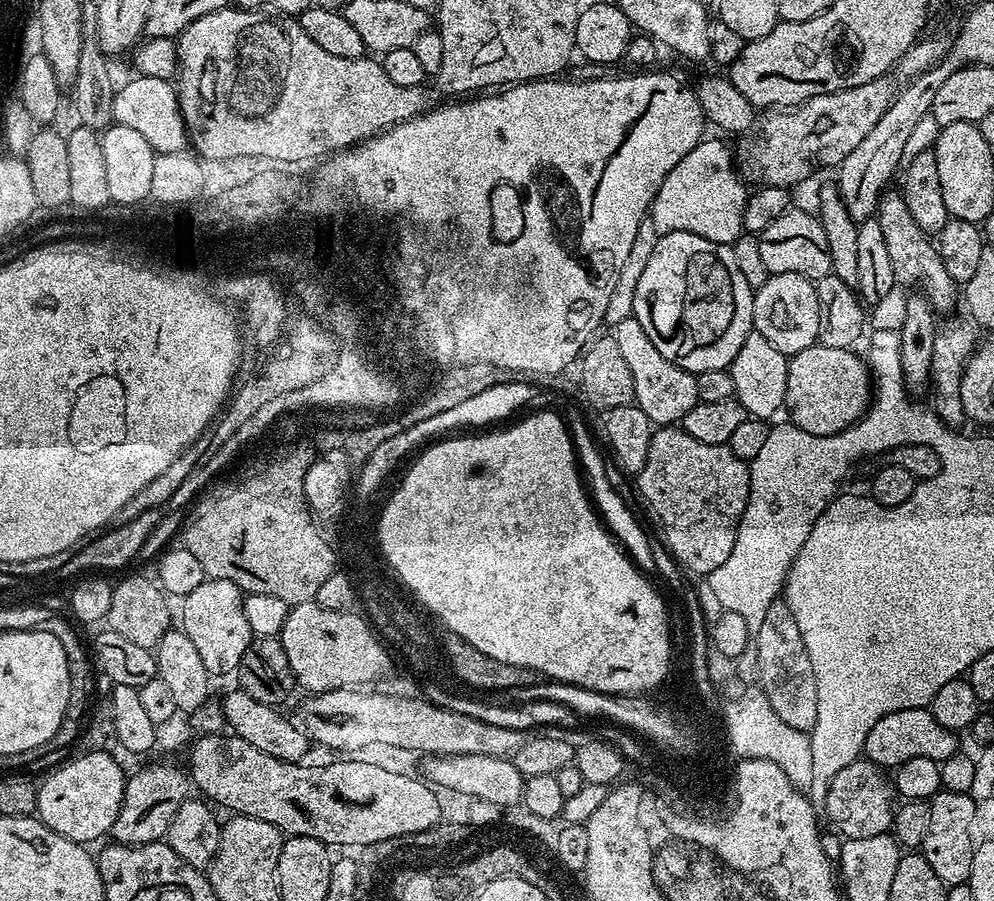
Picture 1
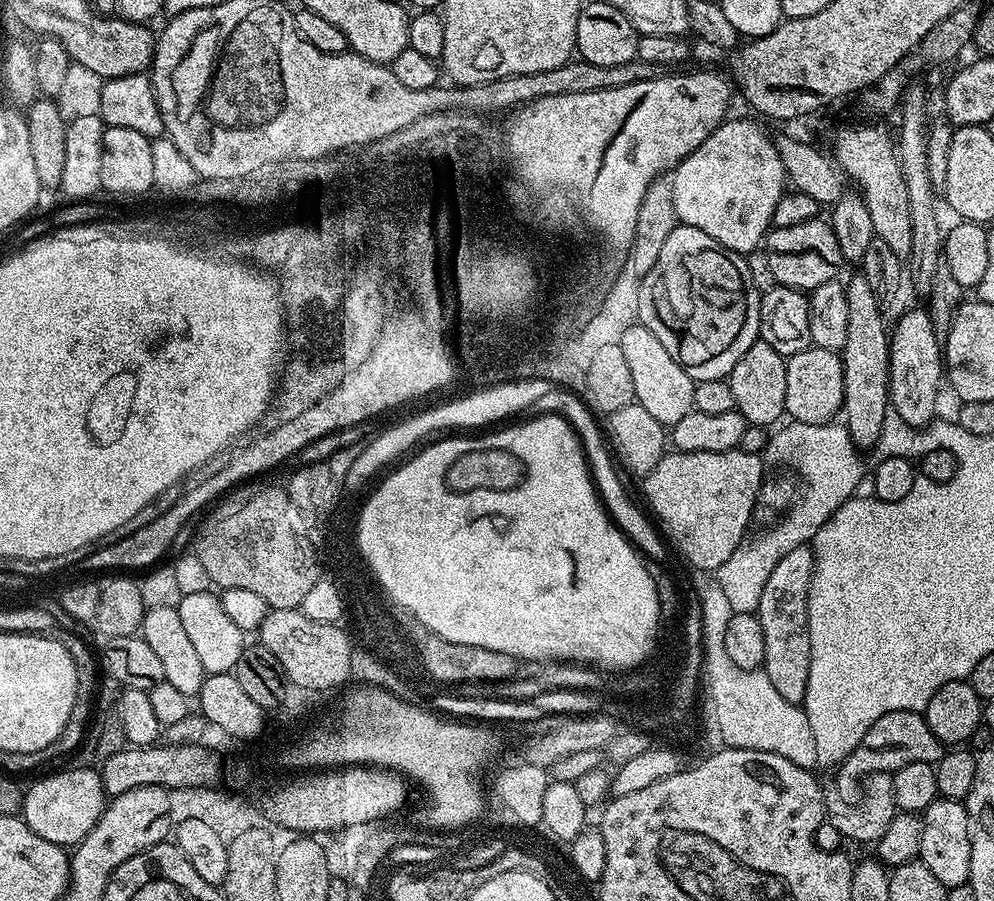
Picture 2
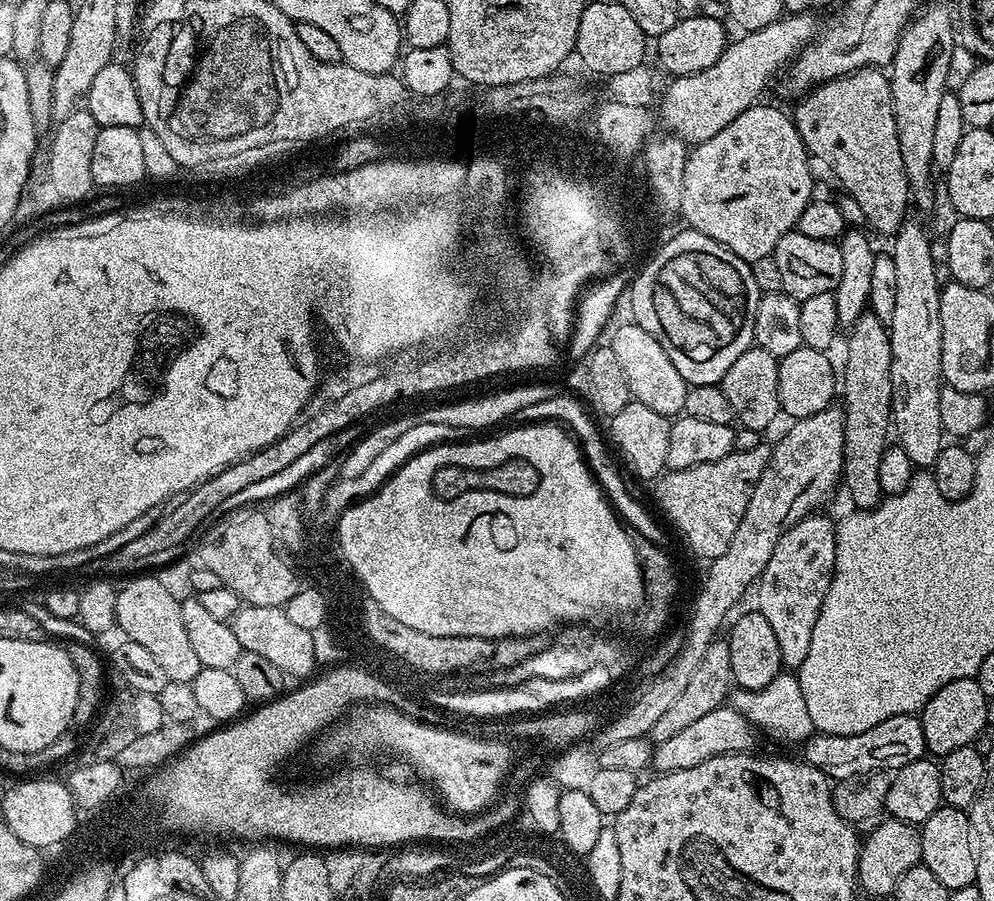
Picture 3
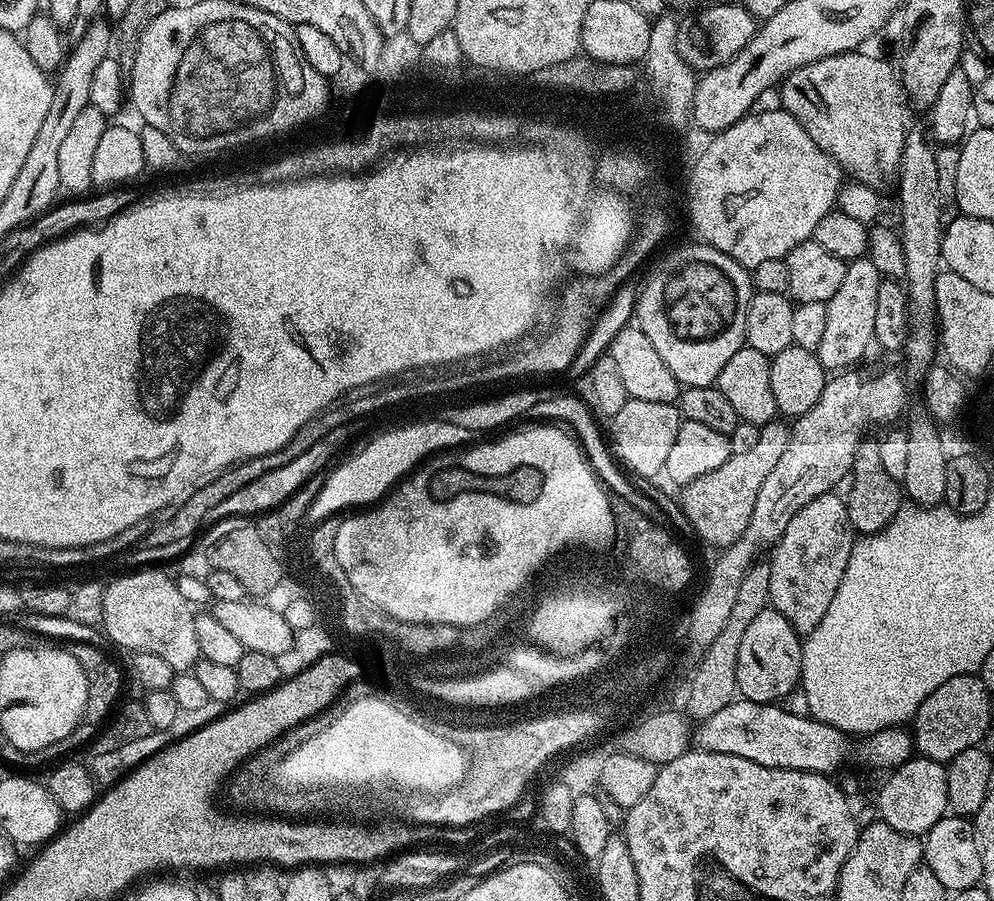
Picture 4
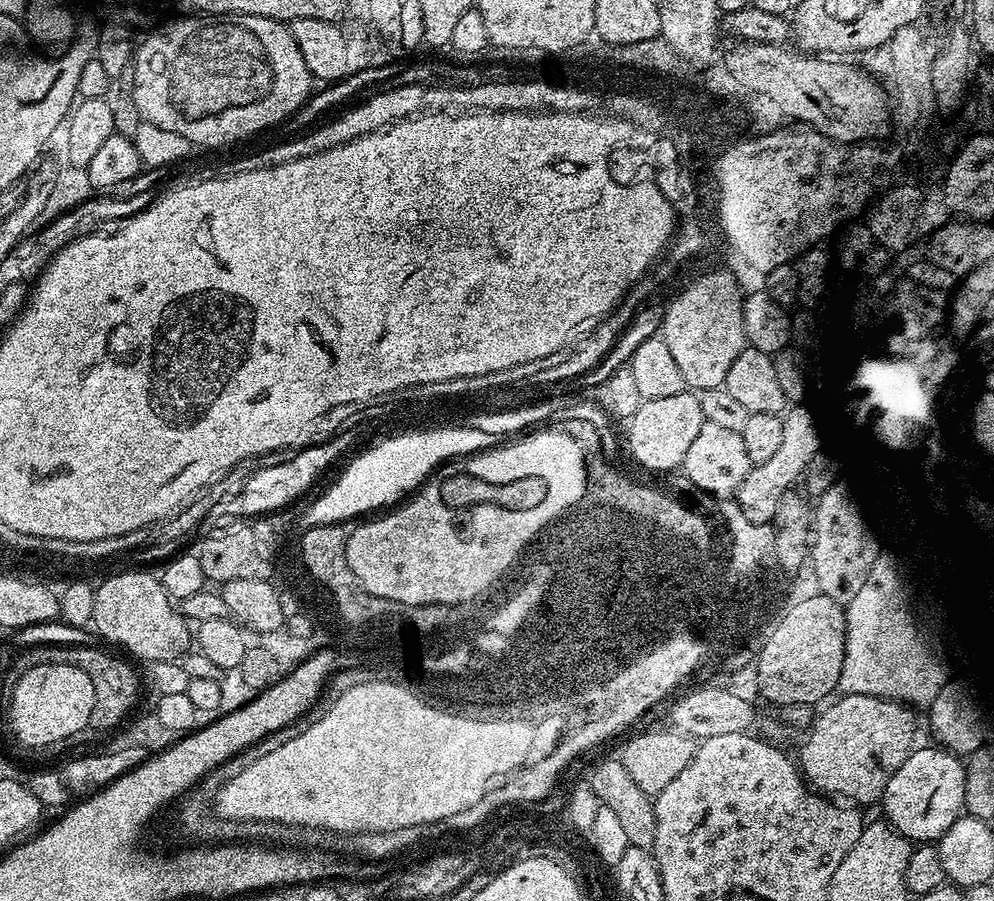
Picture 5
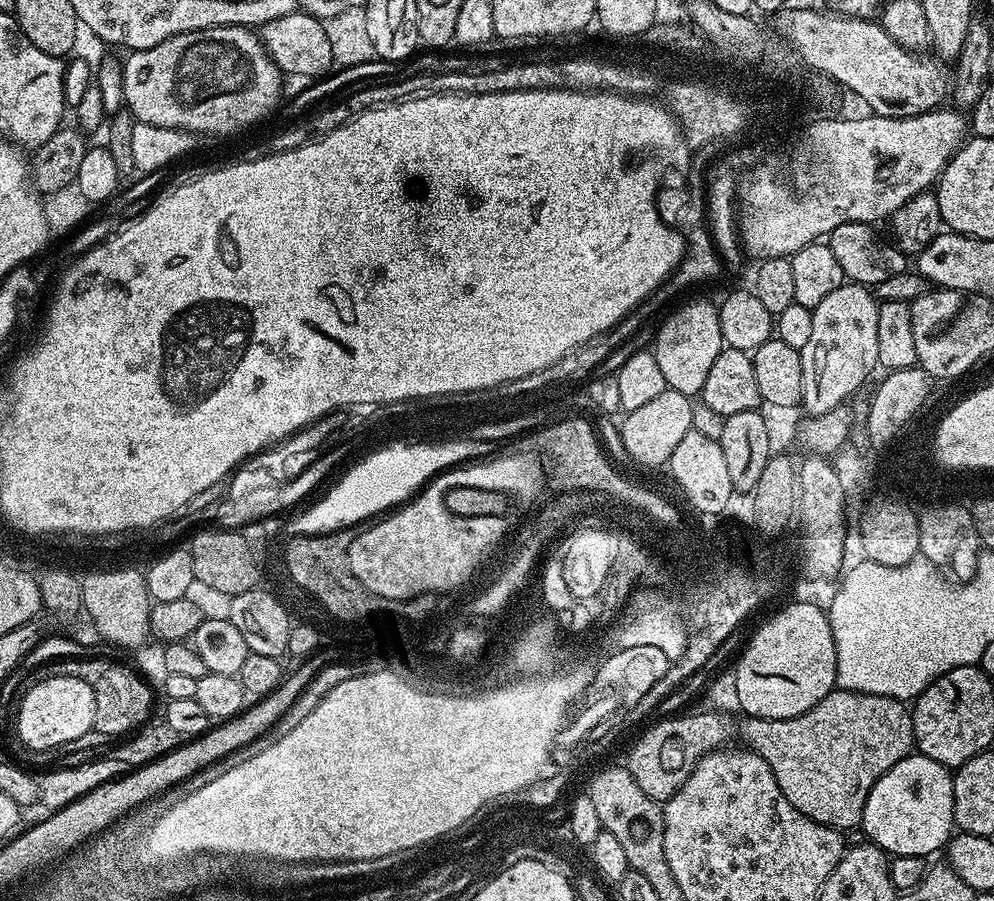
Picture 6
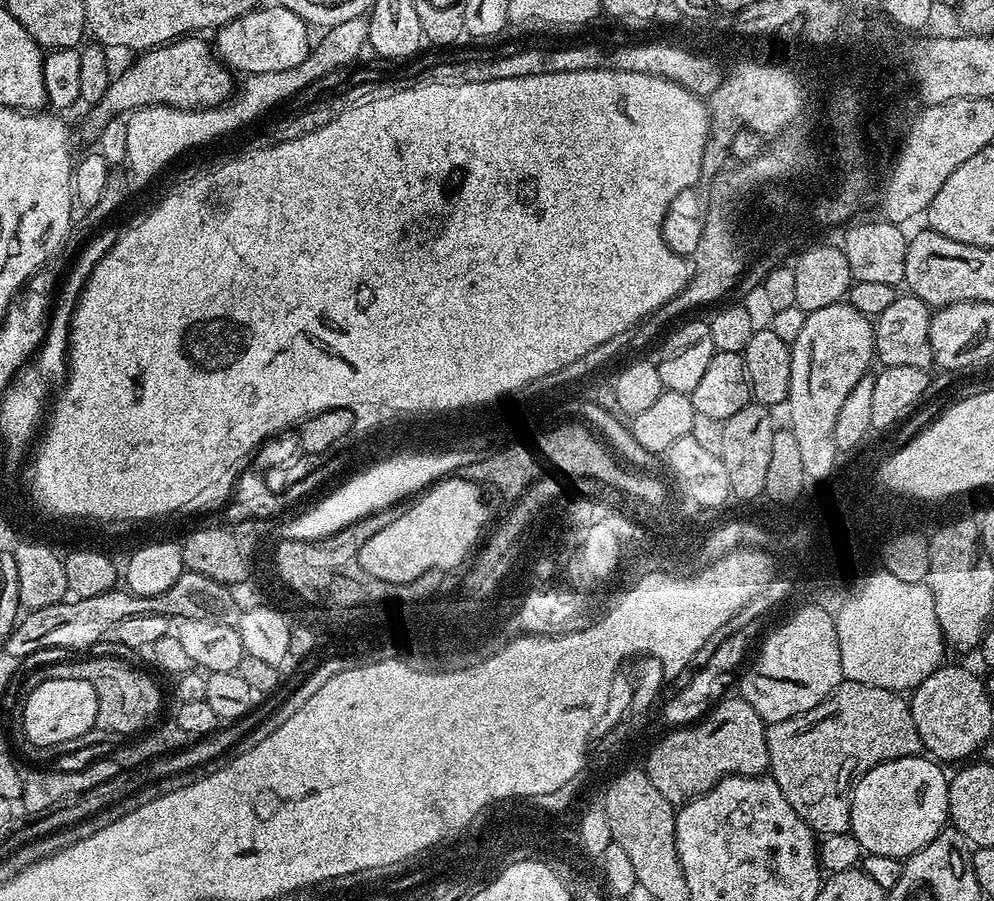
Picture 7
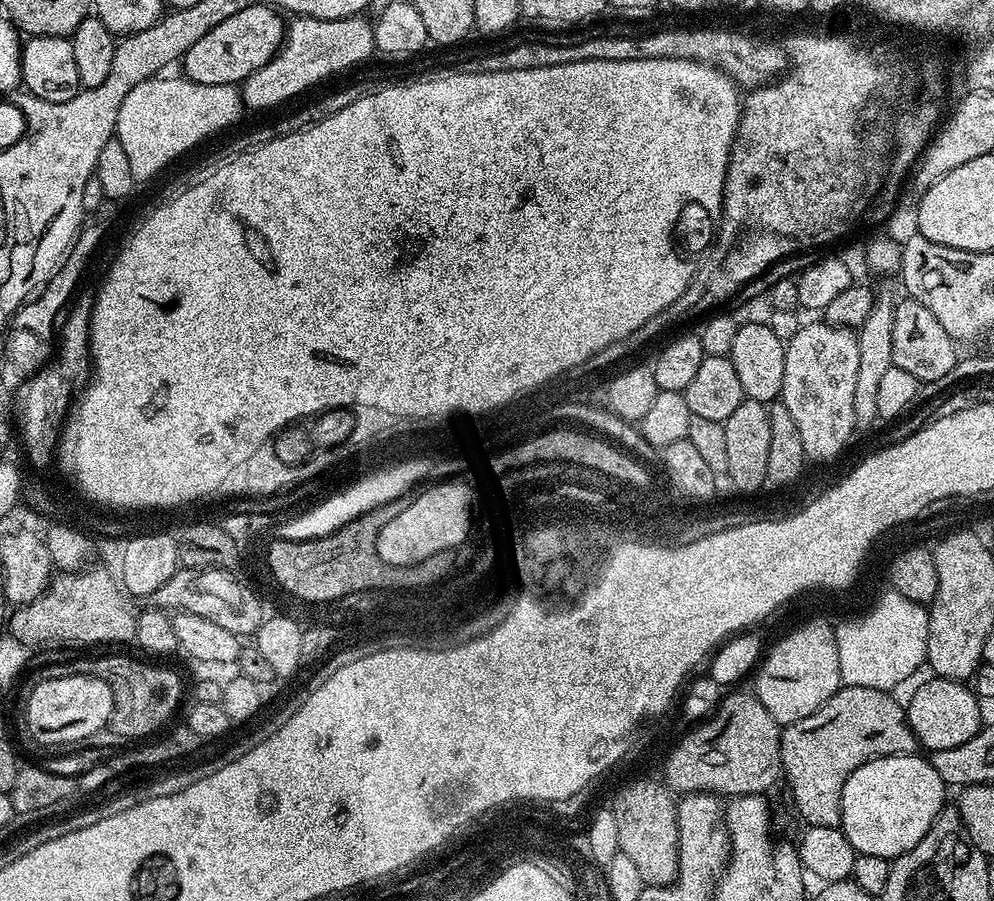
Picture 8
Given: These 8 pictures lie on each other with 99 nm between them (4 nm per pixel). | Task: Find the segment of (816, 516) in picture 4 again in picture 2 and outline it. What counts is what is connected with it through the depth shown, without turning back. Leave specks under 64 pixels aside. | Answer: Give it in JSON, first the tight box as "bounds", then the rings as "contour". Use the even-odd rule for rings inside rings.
{"bounds":[756,545,813,705],"contour":[[[809,545],[790,550],[768,577],[756,611],[765,639],[762,669],[778,693],[797,705],[803,703],[810,674],[808,596],[813,570],[813,554]]]}

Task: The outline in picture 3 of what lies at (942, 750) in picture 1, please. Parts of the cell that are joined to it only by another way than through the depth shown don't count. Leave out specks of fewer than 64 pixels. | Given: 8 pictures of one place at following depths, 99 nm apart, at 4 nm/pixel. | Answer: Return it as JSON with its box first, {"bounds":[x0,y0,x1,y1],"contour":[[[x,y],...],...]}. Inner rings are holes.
{"bounds":[802,714,926,782],"contour":[[[906,714],[891,716],[890,718],[886,718],[886,722],[878,722],[878,726],[874,726],[862,734],[854,734],[853,736],[813,734],[803,742],[802,749],[804,749],[804,753],[802,753],[804,763],[812,764],[818,770],[825,772],[828,775],[829,781],[832,782],[837,782],[836,780],[852,780],[855,776],[868,776],[871,772],[878,772],[874,774],[888,774],[897,768],[906,766],[910,762],[925,759],[926,756],[920,717],[916,714],[910,716]]]}

